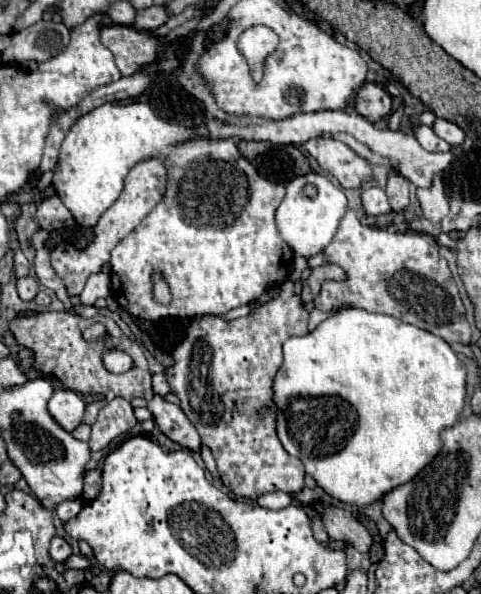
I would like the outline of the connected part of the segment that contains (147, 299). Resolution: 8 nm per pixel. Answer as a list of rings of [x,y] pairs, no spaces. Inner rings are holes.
[[[106,103],[94,111],[90,111],[88,115],[82,115],[74,127],[70,129],[70,133],[66,135],[62,147],[60,147],[60,157],[58,157],[58,169],[56,169],[56,175],[54,175],[54,189],[56,193],[64,199],[64,205],[68,207],[68,211],[74,215],[76,223],[80,227],[93,227],[96,225],[98,219],[107,211],[107,209],[118,199],[123,188],[126,175],[130,173],[130,169],[138,163],[138,161],[144,161],[144,159],[160,159],[166,167],[166,173],[168,173],[168,183],[166,183],[166,193],[162,197],[162,201],[154,207],[154,213],[148,213],[148,217],[142,219],[142,223],[128,235],[124,237],[120,243],[111,252],[110,265],[112,265],[112,297],[118,301],[118,305],[128,311],[130,315],[134,317],[140,317],[140,319],[146,319],[146,321],[158,321],[162,317],[206,317],[206,315],[224,315],[228,313],[230,309],[234,307],[240,307],[240,305],[248,305],[256,299],[260,299],[270,287],[278,285],[280,281],[286,281],[288,273],[290,273],[290,267],[292,267],[292,259],[294,259],[294,253],[292,249],[282,241],[278,229],[276,229],[276,221],[274,221],[274,213],[278,209],[278,205],[282,203],[284,199],[284,185],[280,183],[272,183],[264,177],[258,175],[258,171],[250,165],[248,159],[244,159],[238,151],[238,140],[235,138],[228,139],[212,139],[208,137],[207,128],[204,124],[195,125],[192,127],[185,127],[180,124],[171,123],[166,119],[160,119],[150,105],[146,103],[130,103],[130,105],[112,105],[112,103]],[[154,275],[162,275],[162,279],[166,279],[168,283],[168,289],[172,293],[172,301],[168,305],[162,305],[154,299],[154,287],[150,287],[152,283],[152,277]]]

